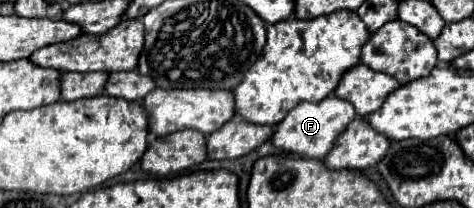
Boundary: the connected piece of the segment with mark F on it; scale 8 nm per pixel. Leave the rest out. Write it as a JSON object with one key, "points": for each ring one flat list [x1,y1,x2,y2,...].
{"points":[[327,96,319,104,299,104,273,128,271,144,295,156,323,158,327,150,331,150,337,134,341,134,353,118,355,108,351,106,351,102,335,96]]}

